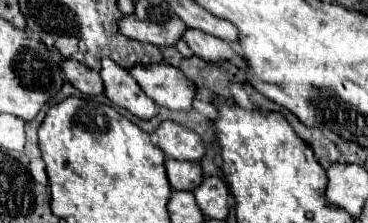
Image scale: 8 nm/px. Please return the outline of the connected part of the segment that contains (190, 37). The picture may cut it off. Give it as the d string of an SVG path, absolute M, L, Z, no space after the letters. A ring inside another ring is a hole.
M187 28L185 34L183 34L183 40L187 42L187 46L197 54L201 56L203 60L207 62L221 62L221 60L229 60L235 50L231 44L207 34L207 32L201 32L201 30L195 30L195 28Z

